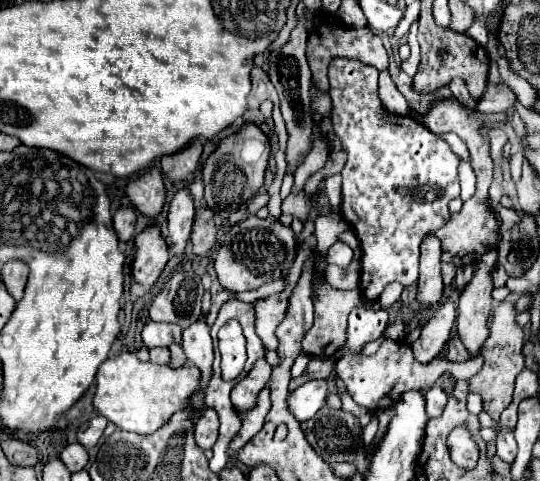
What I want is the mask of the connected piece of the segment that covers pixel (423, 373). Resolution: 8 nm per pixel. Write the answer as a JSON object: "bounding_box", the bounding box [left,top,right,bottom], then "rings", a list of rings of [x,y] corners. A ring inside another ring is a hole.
{"bounding_box":[336,337,483,411],"rings":[[[386,337],[382,341],[380,349],[370,357],[354,357],[354,355],[342,357],[336,364],[336,371],[340,379],[346,383],[348,393],[352,395],[352,399],[360,407],[366,407],[370,411],[378,411],[382,405],[392,407],[406,391],[414,391],[414,389],[416,391],[428,391],[444,371],[450,373],[456,380],[470,379],[478,373],[483,363],[482,357],[460,363],[446,361],[446,359],[438,357],[438,359],[432,359],[428,365],[420,365],[414,359],[414,355],[406,343],[400,343],[400,341]],[[396,385],[400,385],[400,393],[388,395]]]}

